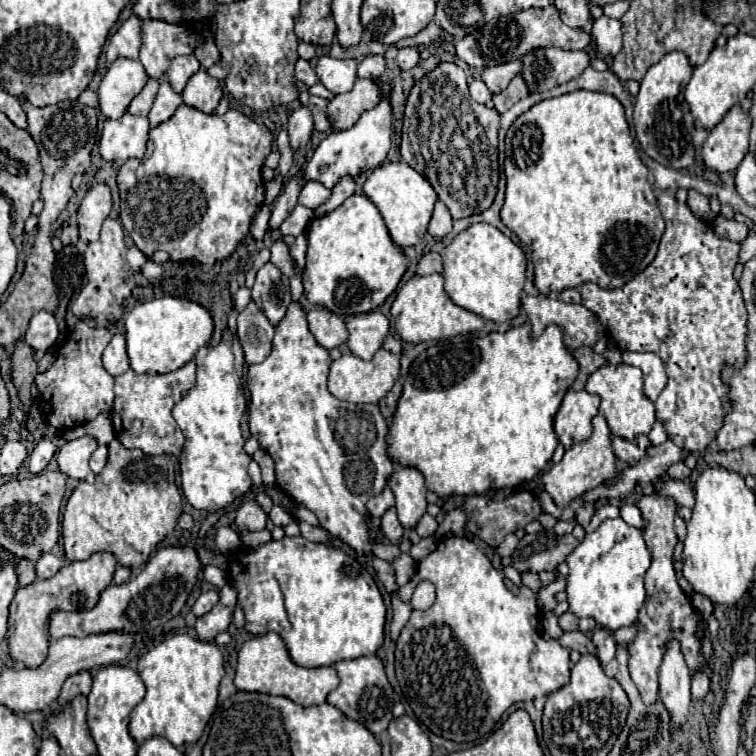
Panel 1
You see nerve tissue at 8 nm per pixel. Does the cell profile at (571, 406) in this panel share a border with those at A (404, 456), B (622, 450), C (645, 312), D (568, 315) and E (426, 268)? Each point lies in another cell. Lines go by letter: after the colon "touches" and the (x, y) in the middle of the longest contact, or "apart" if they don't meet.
A: touches (554, 416)
B: apart
C: apart
D: apart
E: apart

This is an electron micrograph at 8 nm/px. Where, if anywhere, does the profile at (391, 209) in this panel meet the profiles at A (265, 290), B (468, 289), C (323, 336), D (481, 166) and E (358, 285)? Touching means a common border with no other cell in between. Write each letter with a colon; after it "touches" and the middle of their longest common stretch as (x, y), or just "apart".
A: apart
B: apart
C: apart
D: touches (423, 176)
E: touches (383, 220)

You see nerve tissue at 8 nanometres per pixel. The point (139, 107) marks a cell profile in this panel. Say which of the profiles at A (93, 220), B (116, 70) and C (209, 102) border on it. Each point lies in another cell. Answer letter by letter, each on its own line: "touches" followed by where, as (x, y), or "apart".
A: apart
B: touches (136, 95)
C: apart

